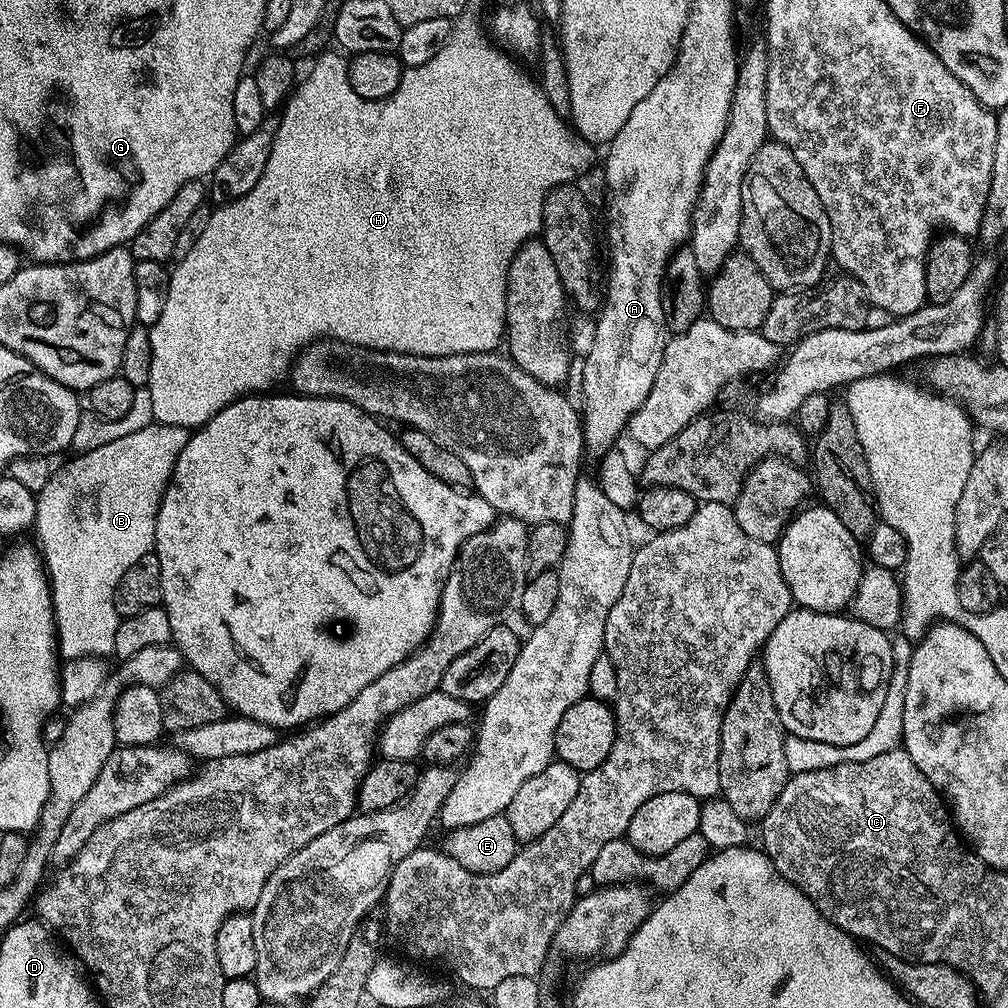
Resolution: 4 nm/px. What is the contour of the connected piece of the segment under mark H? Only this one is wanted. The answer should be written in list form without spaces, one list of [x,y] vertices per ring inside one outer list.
[[[457,27],[453,31],[452,39],[449,40],[448,45],[442,50],[438,50],[438,54],[434,54],[434,58],[430,58],[430,62],[422,62],[422,66],[407,69],[402,82],[398,86],[398,90],[394,95],[385,100],[367,100],[366,98],[362,98],[362,94],[358,94],[358,90],[354,90],[354,86],[350,82],[350,74],[348,73],[349,61],[347,59],[343,60],[339,56],[339,54],[341,55],[339,51],[336,51],[336,53],[332,52],[333,50],[328,50],[315,57],[314,63],[316,65],[309,70],[308,77],[305,80],[303,77],[302,83],[295,89],[294,95],[289,101],[288,106],[290,108],[282,120],[280,130],[278,128],[275,133],[270,152],[270,162],[266,162],[266,170],[262,170],[262,178],[258,178],[258,186],[254,186],[254,190],[250,190],[250,194],[246,194],[242,198],[221,203],[221,208],[213,214],[208,225],[201,232],[200,237],[189,246],[188,253],[181,258],[180,265],[177,266],[174,276],[171,275],[164,309],[154,326],[154,331],[151,333],[152,361],[146,393],[152,399],[151,419],[155,423],[196,428],[206,423],[210,418],[214,418],[214,414],[218,414],[218,410],[222,410],[227,404],[240,399],[242,396],[264,394],[269,390],[275,389],[272,387],[283,376],[285,379],[289,375],[298,353],[308,347],[312,341],[321,339],[323,336],[334,340],[345,340],[348,344],[357,344],[363,348],[373,348],[374,350],[382,350],[383,352],[401,352],[402,354],[410,354],[411,356],[449,356],[450,354],[470,354],[471,352],[494,352],[501,347],[502,341],[506,336],[506,286],[508,285],[508,271],[512,265],[512,260],[527,240],[541,235],[543,203],[546,202],[547,196],[560,184],[575,181],[577,179],[575,177],[576,172],[584,172],[591,166],[594,148],[593,145],[587,142],[577,142],[574,139],[574,132],[570,127],[569,121],[553,106],[543,87],[537,81],[535,84],[515,64],[517,61],[507,51],[501,50],[499,47],[496,47],[497,49],[491,48],[488,45],[489,37],[487,35],[485,36],[476,28]]]

